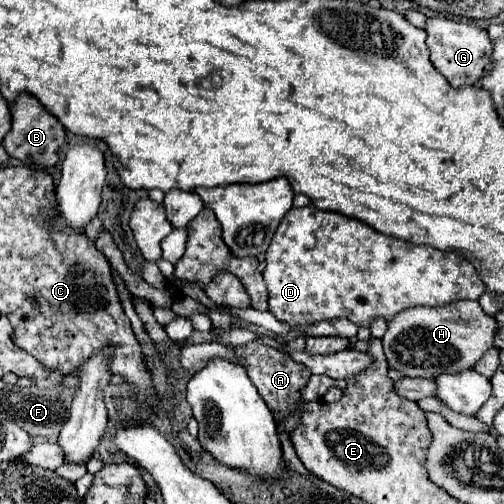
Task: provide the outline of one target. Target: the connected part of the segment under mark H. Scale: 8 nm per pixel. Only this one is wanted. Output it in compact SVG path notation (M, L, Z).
M458 300L438 308L416 306L400 312L382 338L388 366L404 376L434 378L442 372L456 374L472 368L482 354L492 348L496 320L482 312L478 300Z

